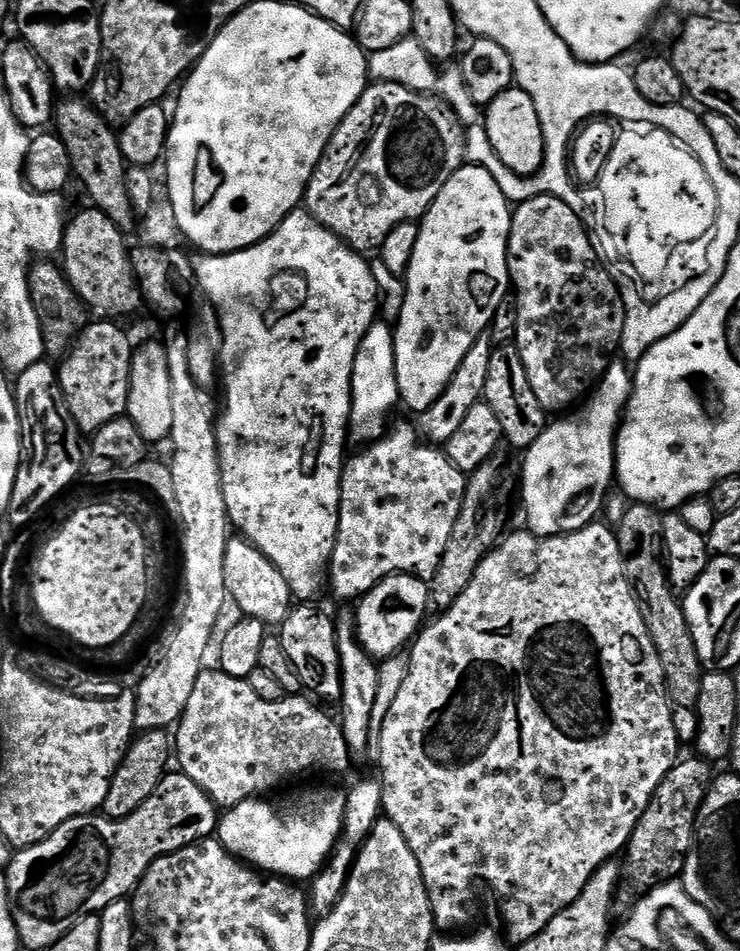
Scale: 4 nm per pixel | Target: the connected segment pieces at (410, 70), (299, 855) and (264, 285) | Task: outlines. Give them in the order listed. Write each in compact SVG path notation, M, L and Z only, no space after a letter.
M414 38L398 42L390 50L373 52L368 56L368 75L373 81L382 84L401 84L412 92L435 94L441 100L445 100L456 111L456 116L465 129L481 127L481 105L476 104L474 98L470 98L470 90L466 90L464 76L460 72L459 67L445 67L448 69L441 76L436 68L439 68L437 61L429 58L426 50L422 50L422 46Z
M324 796L317 802L316 808L310 801L300 800L296 808L290 809L289 812L275 808L270 801L268 798L253 798L227 809L220 817L218 829L220 844L231 856L265 874L287 878L292 882L311 881L327 864L328 857L335 852L336 845L340 842L340 833L344 830L345 797Z
M297 210L291 212L288 216L284 217L284 221L279 224L276 229L264 240L260 240L254 246L243 248L237 252L221 252L219 254L200 254L194 260L194 277L200 283L202 291L208 295L207 303L215 308L220 317L220 329L222 330L222 350L220 351L220 376L222 377L222 384L224 388L224 409L219 409L218 415L215 417L216 421L216 441L218 442L218 454L220 455L220 473L222 474L222 490L226 498L226 510L228 511L228 522L233 529L236 528L241 537L247 540L248 543L253 544L257 550L260 551L266 558L270 558L270 562L274 562L274 566L282 574L282 578L286 578L286 582L290 586L293 597L300 602L312 602L317 598L316 595L320 591L325 591L326 577L330 572L330 565L332 563L332 551L334 550L334 542L338 534L338 514L340 513L340 483L342 482L342 474L346 467L346 455L344 456L344 447L348 444L348 432L350 433L350 421L352 419L352 375L354 374L354 358L358 354L358 350L362 346L362 338L366 338L366 334L370 330L372 324L377 323L378 313L380 312L380 298L378 285L374 280L372 273L372 265L361 253L354 251L352 247L345 244L343 240L339 240L334 233L326 230L326 226L322 226L310 213L306 210Z

